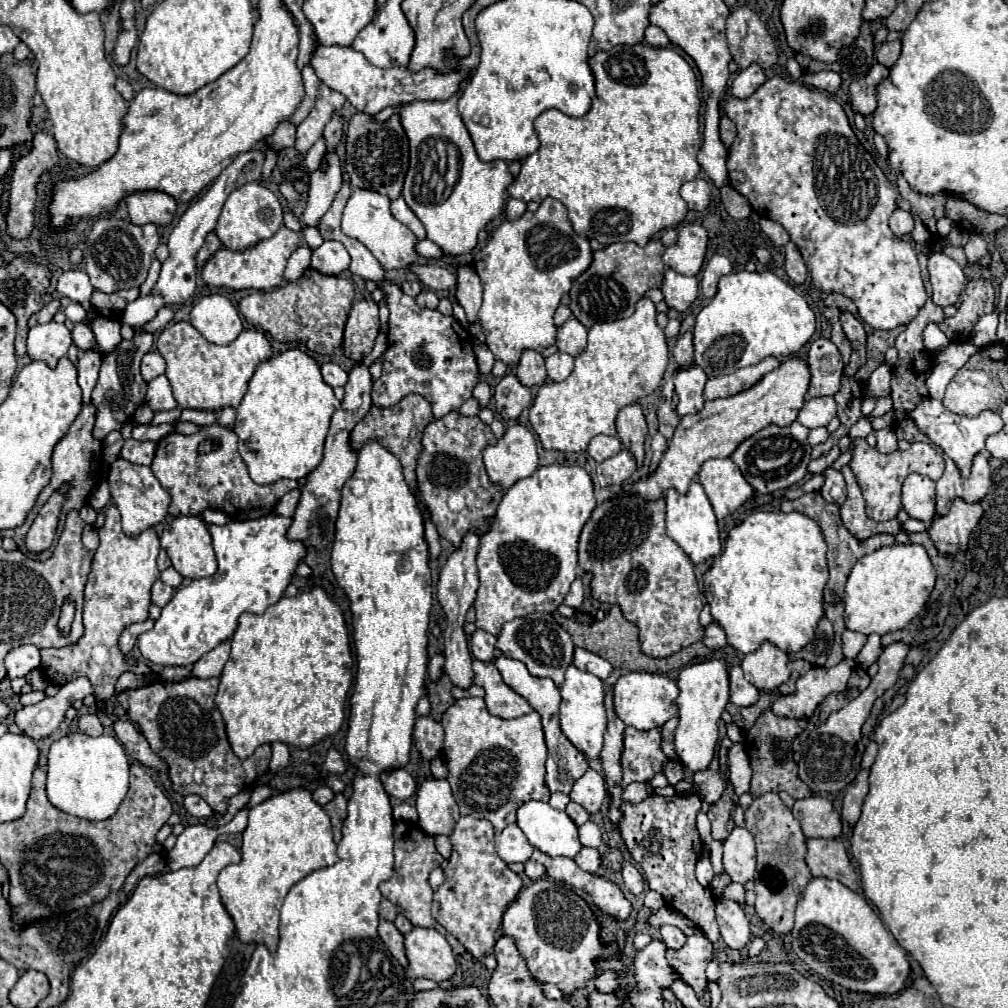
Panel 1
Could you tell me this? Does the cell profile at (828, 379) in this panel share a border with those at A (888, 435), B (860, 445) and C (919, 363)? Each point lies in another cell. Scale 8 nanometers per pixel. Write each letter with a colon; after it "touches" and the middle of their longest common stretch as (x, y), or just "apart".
A: apart
B: apart
C: apart

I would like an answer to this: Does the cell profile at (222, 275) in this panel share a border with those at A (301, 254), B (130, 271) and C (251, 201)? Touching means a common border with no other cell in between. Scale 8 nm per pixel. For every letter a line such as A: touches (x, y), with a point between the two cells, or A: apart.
A: touches (287, 261)
B: apart
C: touches (253, 244)

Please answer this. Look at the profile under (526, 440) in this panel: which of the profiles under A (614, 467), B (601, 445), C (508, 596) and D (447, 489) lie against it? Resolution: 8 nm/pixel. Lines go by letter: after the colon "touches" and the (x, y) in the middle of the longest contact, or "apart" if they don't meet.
A: apart
B: apart
C: touches (521, 479)
D: touches (485, 466)

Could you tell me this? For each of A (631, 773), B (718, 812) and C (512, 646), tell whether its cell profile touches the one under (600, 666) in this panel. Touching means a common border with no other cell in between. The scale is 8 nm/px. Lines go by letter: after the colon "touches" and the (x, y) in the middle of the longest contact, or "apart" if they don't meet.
A: apart
B: apart
C: touches (573, 654)

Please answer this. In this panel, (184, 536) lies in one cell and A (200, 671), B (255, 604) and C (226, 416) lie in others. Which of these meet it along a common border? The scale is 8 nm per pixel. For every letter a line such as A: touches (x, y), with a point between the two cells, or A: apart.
A: apart
B: touches (214, 554)
C: apart

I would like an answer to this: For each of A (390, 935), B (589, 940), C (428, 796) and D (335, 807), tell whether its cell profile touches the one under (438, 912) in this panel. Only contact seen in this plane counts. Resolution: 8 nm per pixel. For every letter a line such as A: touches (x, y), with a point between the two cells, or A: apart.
A: apart
B: touches (506, 909)
C: touches (454, 825)
D: apart

